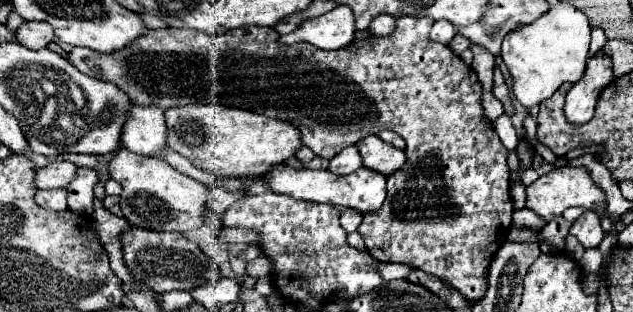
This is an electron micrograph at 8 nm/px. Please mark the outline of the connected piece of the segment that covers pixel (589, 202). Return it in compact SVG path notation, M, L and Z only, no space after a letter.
M569 167L569 169L553 169L547 175L541 175L533 185L527 187L527 207L541 215L545 221L561 215L569 207L583 207L589 211L603 213L607 209L605 191L591 179L585 167Z

